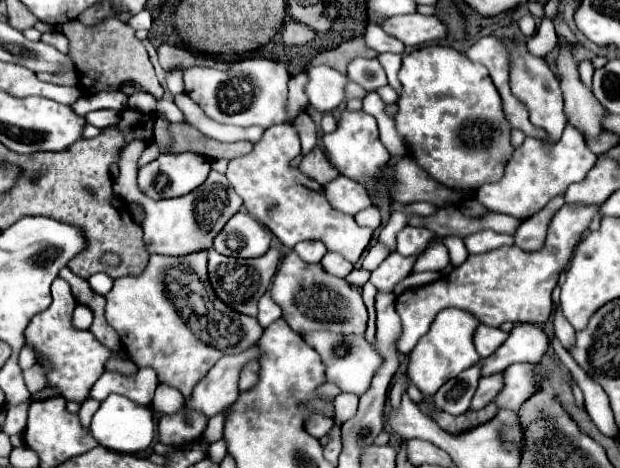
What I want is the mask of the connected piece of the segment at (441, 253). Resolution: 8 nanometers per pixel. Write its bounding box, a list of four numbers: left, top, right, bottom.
[413,243,449,273]

